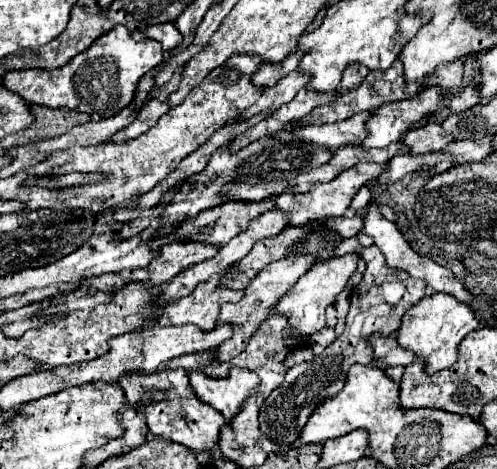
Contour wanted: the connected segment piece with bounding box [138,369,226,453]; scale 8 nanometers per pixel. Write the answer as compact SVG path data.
M184 369L168 371L168 381L170 381L168 391L148 393L140 401L138 411L146 415L146 423L148 423L150 431L154 435L158 435L158 437L182 443L188 449L192 449L194 453L216 449L216 443L220 441L220 429L226 425L224 417L220 417L220 413L216 409L212 409L210 405L206 405L204 401L200 401L196 397L196 393L194 393Z

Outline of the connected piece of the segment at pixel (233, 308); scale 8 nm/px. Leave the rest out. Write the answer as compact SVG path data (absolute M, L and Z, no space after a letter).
M290 255L286 259L274 261L274 263L266 265L264 269L260 269L258 275L244 287L244 295L242 295L242 299L238 303L224 303L220 307L216 323L218 325L228 323L232 327L234 335L228 341L224 341L222 345L216 347L214 361L228 361L228 359L236 357L244 349L244 345L248 343L248 337L260 327L260 323L264 319L268 319L268 313L270 313L272 305L278 301L278 297L284 295L298 281L298 277L302 277L302 273L306 273L312 265L314 265L314 257L312 255Z

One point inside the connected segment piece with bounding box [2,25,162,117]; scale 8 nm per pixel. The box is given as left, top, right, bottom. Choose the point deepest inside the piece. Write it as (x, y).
(100, 81)

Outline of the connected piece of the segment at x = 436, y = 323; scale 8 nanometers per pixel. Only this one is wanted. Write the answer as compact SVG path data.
M428 293L418 305L406 311L402 325L396 331L396 341L400 347L410 349L416 357L424 361L426 375L434 375L440 369L448 369L456 361L456 345L480 325L480 317L474 317L470 305L456 301L452 295Z

